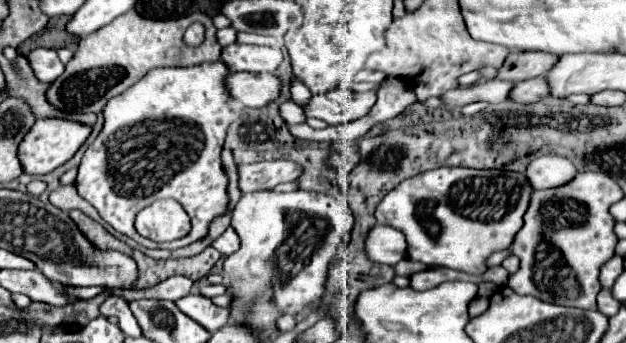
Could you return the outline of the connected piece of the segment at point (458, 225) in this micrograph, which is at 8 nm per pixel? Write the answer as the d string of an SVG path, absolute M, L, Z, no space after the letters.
M434 168L420 176L402 180L390 190L376 208L378 224L398 228L408 240L410 260L434 266L446 266L464 270L470 274L482 274L484 262L492 252L500 252L512 246L514 236L522 228L522 216L528 208L532 188L524 174L504 170L474 170L474 168Z

